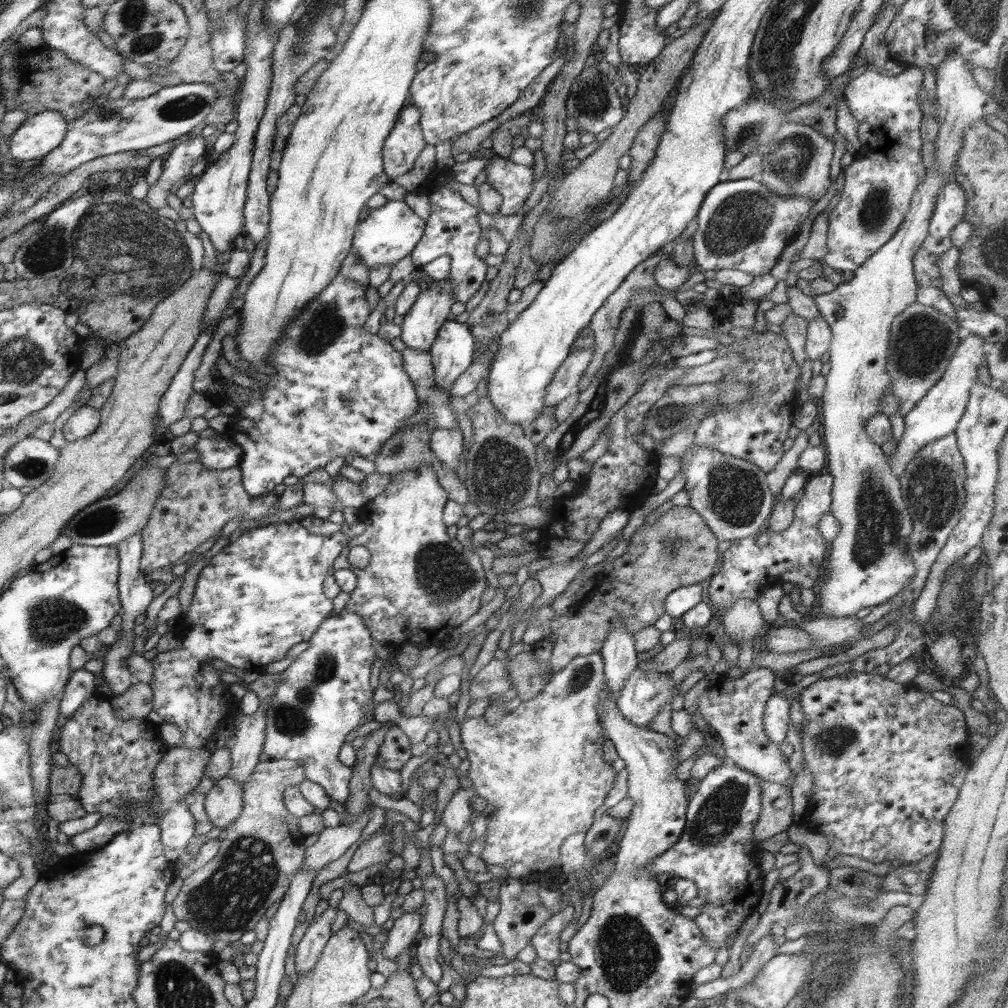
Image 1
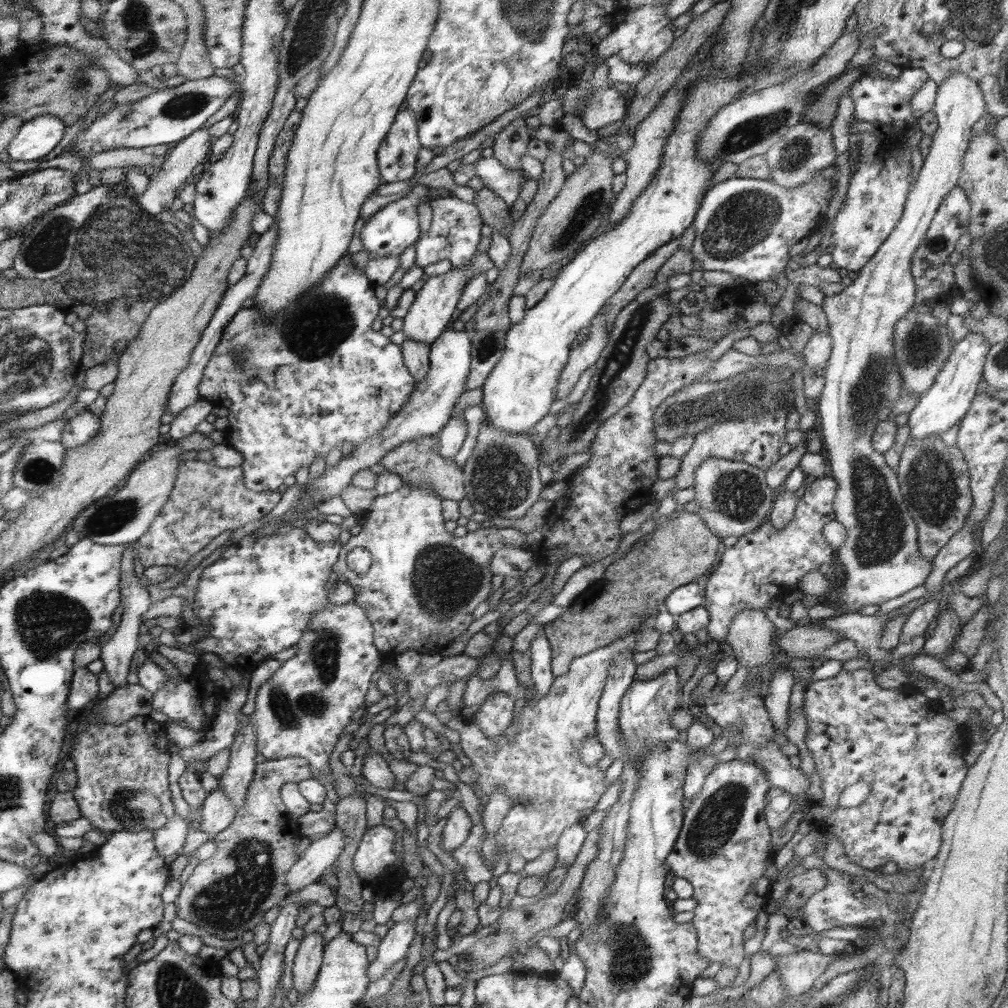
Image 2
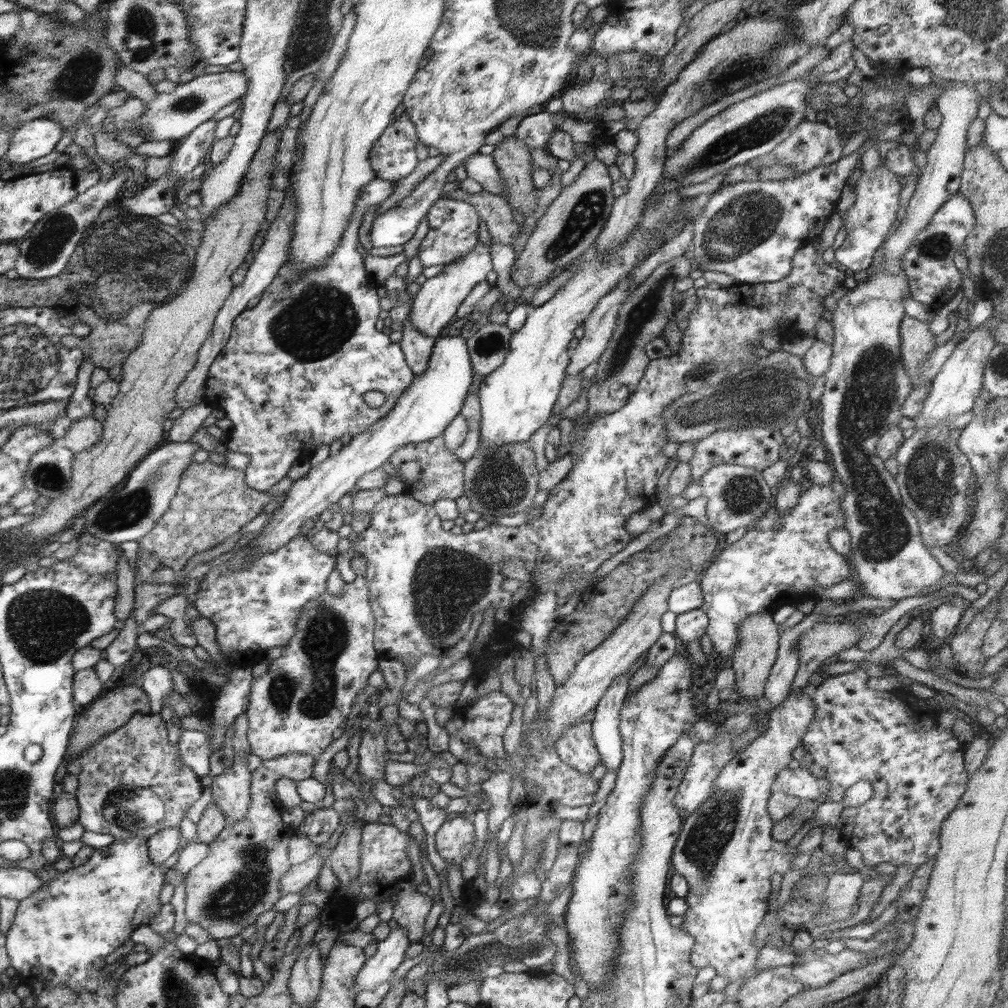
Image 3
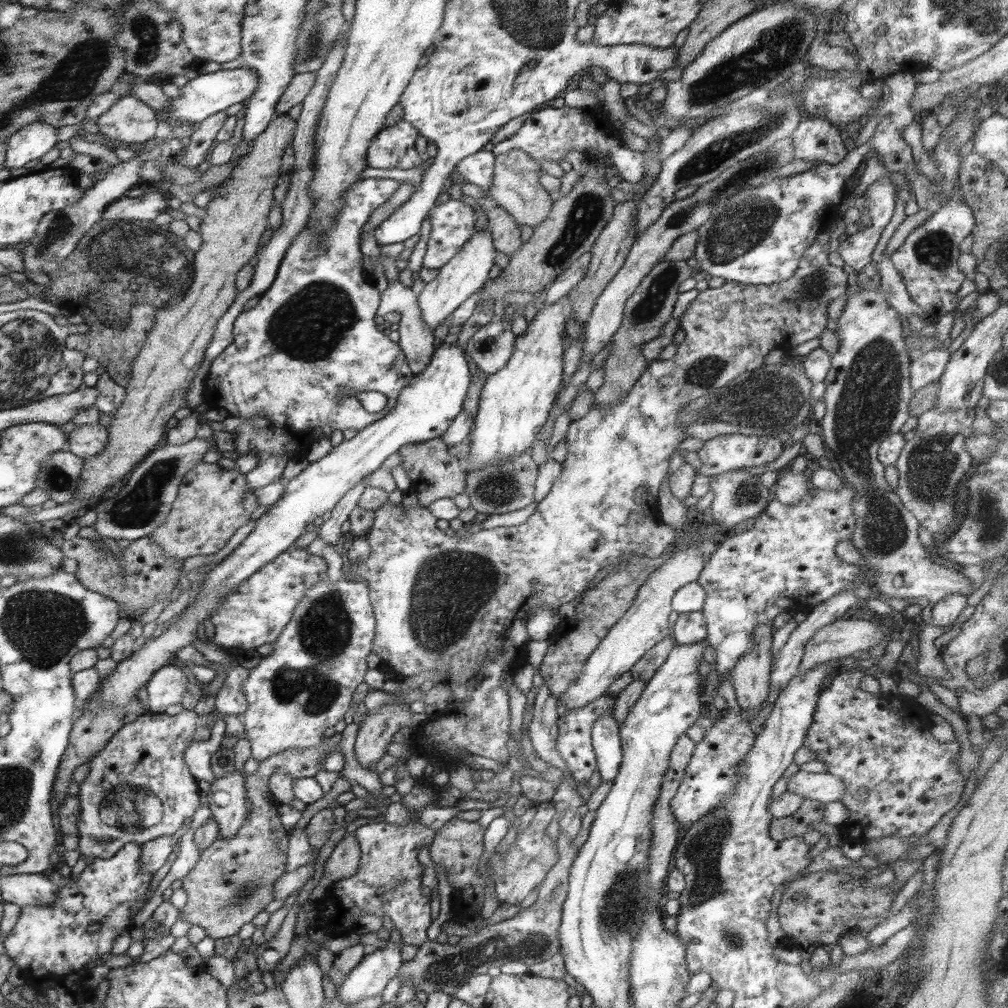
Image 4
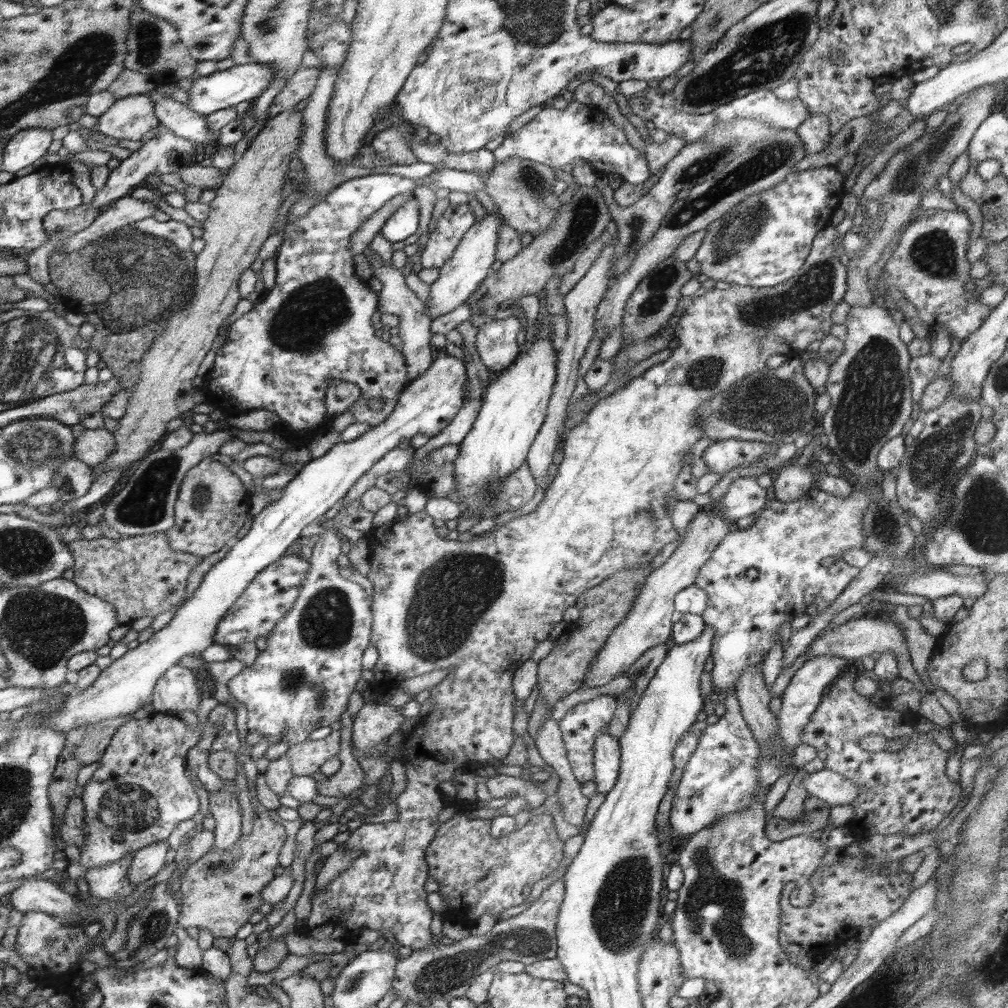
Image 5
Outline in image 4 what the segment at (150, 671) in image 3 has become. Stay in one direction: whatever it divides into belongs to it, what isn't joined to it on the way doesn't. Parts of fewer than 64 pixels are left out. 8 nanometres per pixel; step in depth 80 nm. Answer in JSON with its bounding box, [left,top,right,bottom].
[146,665,189,713]

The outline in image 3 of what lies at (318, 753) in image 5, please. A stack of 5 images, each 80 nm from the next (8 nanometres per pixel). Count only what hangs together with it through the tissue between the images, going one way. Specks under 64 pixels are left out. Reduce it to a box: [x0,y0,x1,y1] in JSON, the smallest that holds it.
[183,752,315,939]

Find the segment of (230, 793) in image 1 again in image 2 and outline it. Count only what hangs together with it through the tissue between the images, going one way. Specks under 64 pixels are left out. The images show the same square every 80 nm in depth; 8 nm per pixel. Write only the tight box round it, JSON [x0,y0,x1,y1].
[200,788,237,839]

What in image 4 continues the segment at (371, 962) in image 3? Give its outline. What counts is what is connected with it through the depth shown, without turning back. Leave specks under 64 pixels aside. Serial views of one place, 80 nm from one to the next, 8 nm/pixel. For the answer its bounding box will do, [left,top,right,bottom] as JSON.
[337,940,403,1004]

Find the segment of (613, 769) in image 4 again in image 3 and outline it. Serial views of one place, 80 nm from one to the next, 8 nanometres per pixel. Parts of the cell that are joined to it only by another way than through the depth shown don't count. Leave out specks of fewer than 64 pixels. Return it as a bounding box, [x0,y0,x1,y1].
[591,672,630,771]

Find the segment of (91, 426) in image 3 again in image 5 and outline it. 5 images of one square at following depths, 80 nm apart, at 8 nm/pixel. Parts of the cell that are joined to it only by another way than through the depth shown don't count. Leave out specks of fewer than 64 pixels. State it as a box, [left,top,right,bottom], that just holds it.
[74,428,116,466]

